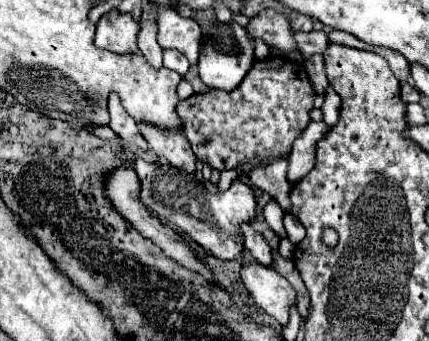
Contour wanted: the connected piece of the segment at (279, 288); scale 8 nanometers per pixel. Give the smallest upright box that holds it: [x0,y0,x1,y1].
[241,261,295,325]

